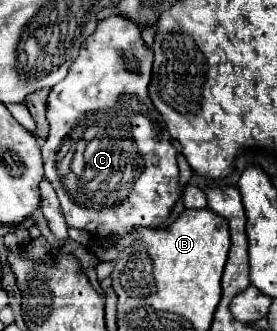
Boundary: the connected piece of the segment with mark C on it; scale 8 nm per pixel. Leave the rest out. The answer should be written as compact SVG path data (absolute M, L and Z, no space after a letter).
M110 16L102 20L94 36L82 44L68 76L50 90L46 112L50 134L42 146L44 176L56 188L68 226L88 230L94 238L126 234L136 226L160 226L168 220L178 200L176 150L164 120L148 98L150 74L152 52L142 40L140 28L130 24L126 16Z

